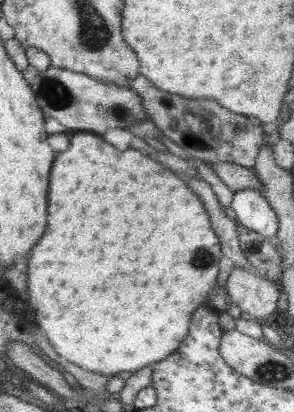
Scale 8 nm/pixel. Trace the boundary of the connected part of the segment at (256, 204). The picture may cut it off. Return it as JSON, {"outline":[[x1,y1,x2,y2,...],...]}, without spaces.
{"outline":[[257,189,236,190,228,209,237,224,271,240,278,234,278,219]]}

